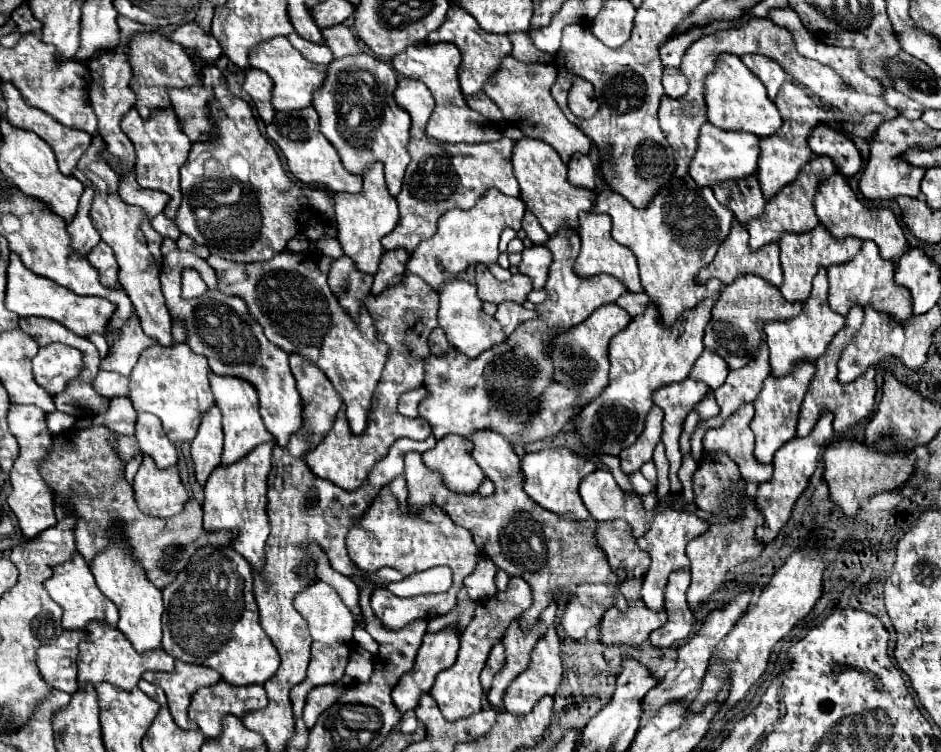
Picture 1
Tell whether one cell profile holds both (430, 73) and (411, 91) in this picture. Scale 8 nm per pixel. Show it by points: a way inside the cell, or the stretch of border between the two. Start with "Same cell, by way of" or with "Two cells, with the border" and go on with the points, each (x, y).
Two cells, with the border (398, 75), (408, 76), (410, 79), (414, 79), (414, 81), (421, 81), (431, 91), (435, 99), (435, 109), (429, 118), (426, 133), (435, 141)

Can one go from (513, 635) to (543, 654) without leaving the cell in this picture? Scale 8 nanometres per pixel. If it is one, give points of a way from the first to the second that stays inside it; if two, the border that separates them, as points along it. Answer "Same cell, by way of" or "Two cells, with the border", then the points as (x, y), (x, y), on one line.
Two cells, with the border (504, 711), (504, 695), (507, 688), (521, 672), (529, 668), (531, 652), (535, 649), (537, 642), (547, 633), (551, 626), (555, 626)

